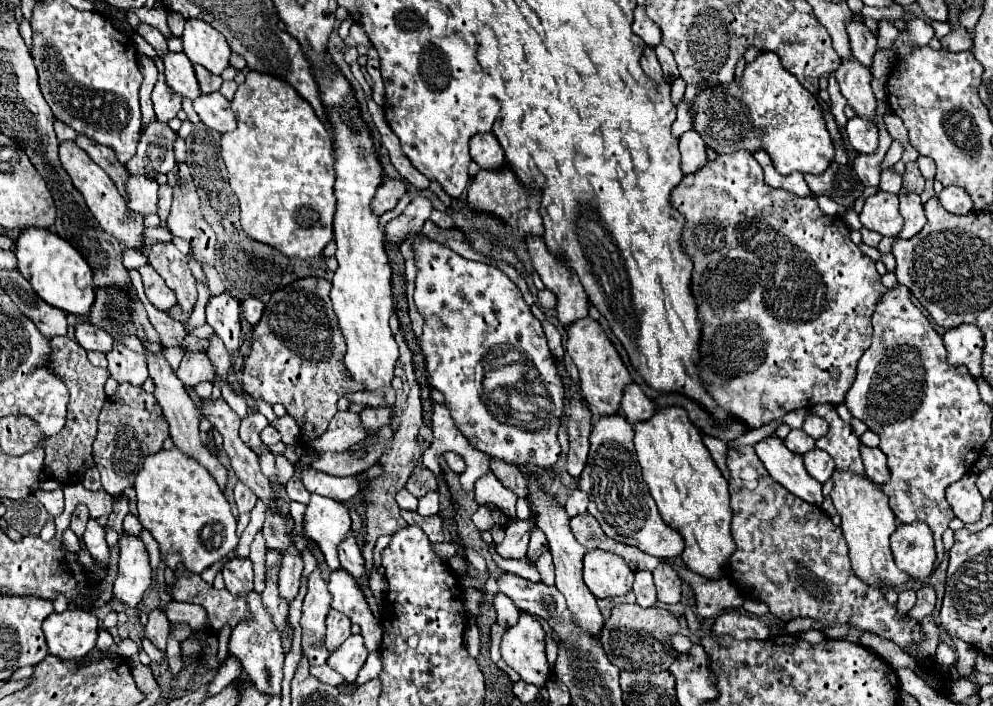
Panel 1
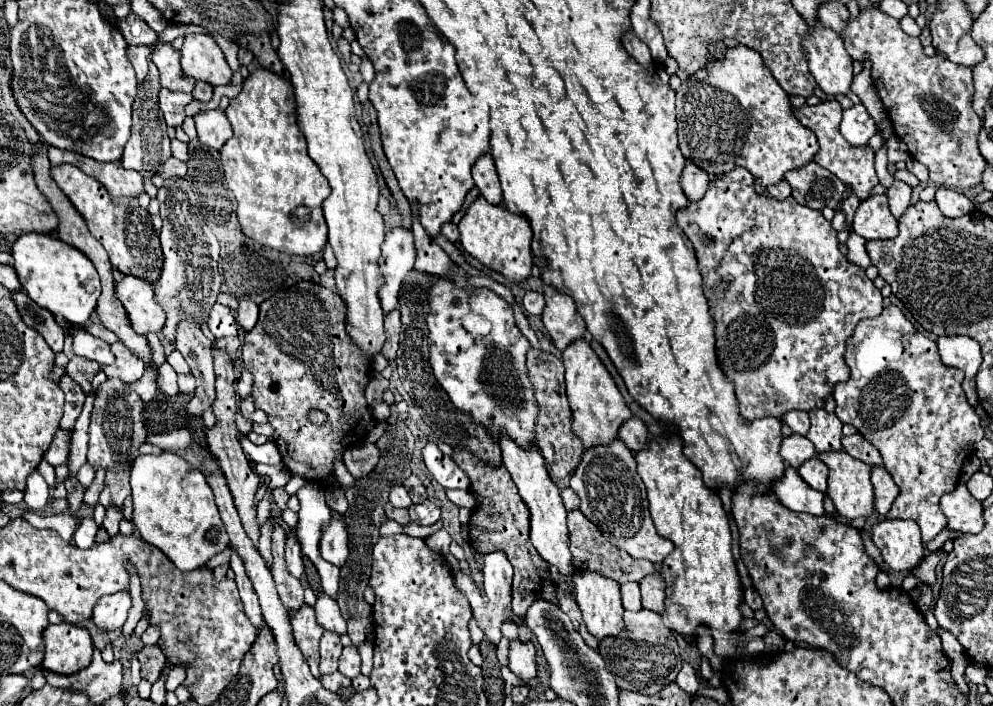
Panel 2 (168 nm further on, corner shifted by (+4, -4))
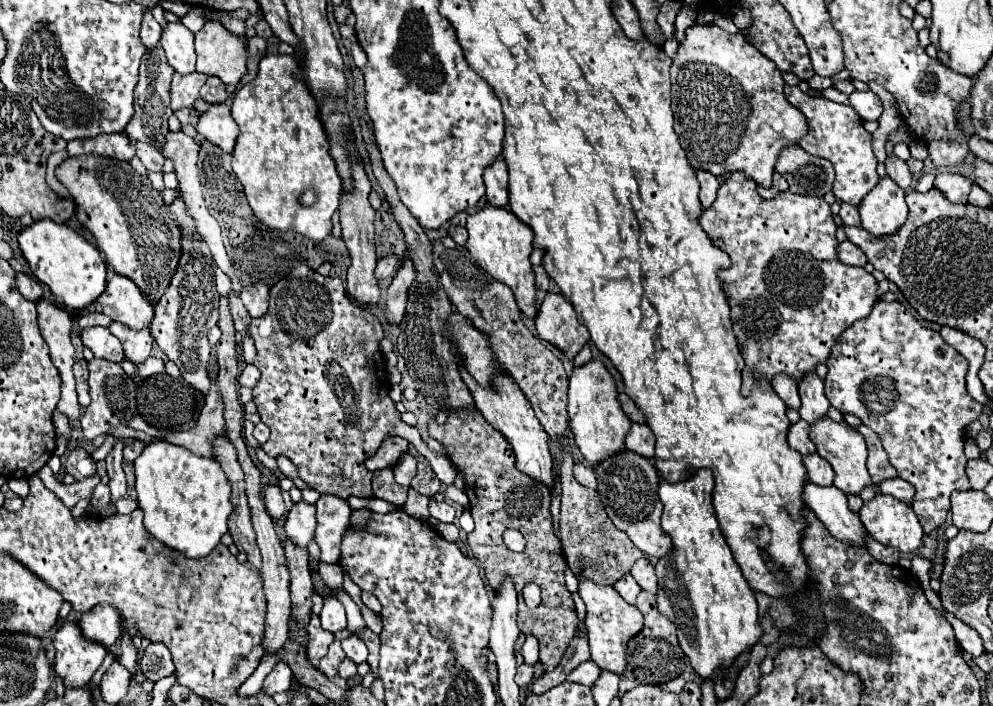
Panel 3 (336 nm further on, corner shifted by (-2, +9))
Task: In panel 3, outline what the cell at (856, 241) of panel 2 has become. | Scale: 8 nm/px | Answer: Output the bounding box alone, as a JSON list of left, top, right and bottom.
[836,241,868,267]

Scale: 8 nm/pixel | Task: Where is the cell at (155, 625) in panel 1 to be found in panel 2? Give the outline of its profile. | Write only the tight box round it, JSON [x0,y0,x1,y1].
[138,646,166,682]

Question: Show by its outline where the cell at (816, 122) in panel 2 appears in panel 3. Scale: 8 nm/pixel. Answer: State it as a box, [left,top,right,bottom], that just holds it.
[784,85,880,205]

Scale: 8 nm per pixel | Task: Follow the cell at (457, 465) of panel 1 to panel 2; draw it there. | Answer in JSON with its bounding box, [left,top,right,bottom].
[422,442,470,488]

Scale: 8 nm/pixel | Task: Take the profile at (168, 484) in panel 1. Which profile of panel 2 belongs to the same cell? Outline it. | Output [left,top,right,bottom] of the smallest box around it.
[130,452,228,572]

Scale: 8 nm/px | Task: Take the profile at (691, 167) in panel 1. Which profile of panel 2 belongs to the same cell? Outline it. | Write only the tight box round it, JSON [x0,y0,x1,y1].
[680,160,710,200]

